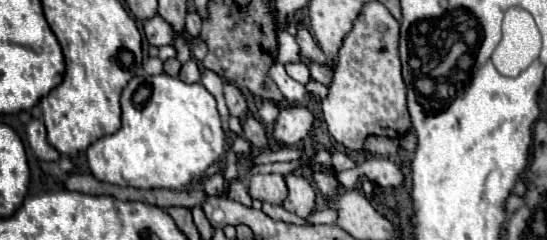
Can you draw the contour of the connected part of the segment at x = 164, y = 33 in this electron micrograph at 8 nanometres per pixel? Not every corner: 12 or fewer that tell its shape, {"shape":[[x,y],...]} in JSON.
{"shape":[[160,16],[144,22],[152,46],[172,42],[172,28]]}

